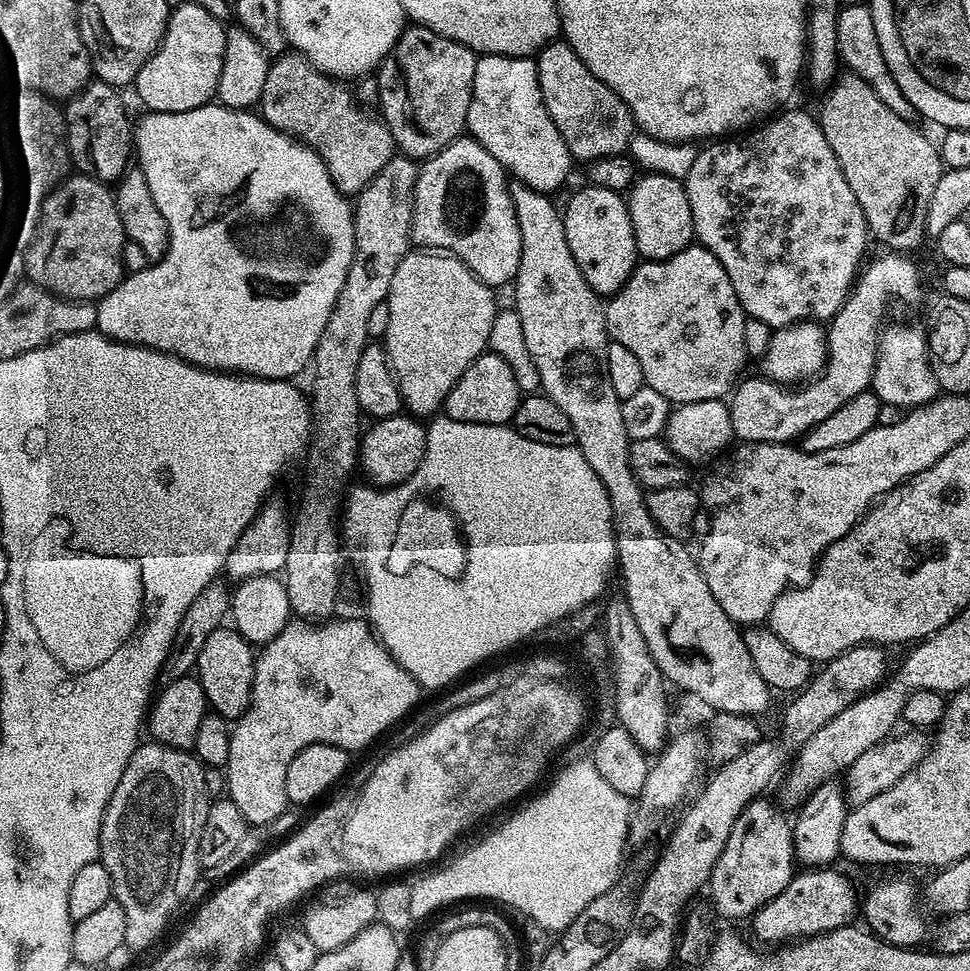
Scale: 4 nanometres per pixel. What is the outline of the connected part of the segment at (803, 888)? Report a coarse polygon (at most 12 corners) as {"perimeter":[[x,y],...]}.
{"perimeter":[[831,867],[793,875],[750,925],[780,946],[847,928],[856,888]]}

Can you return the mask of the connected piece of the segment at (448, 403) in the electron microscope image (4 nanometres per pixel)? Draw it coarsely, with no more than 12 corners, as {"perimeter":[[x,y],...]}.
{"perimeter":[[485,350],[442,412],[507,425],[521,399],[510,362]]}

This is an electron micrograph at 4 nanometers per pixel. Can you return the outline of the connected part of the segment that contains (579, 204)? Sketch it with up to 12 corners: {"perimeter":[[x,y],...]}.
{"perimeter":[[583,186],[563,205],[578,270],[611,298],[638,263],[628,201]]}

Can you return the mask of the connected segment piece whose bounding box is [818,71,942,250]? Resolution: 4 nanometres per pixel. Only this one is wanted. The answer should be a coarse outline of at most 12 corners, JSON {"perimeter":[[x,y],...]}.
{"perimeter":[[858,74],[818,113],[871,235],[926,240],[942,161]]}

